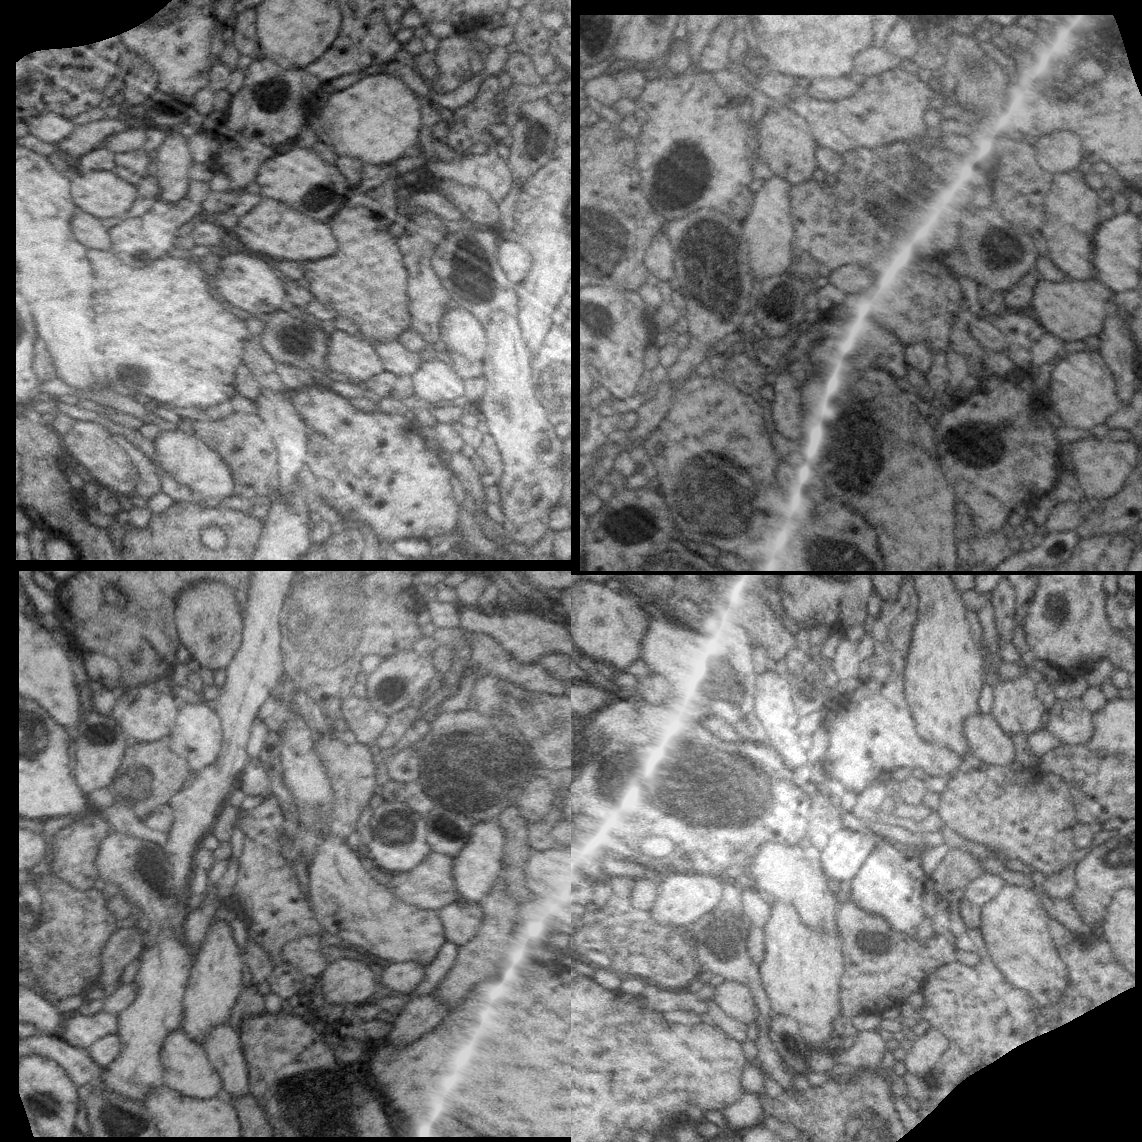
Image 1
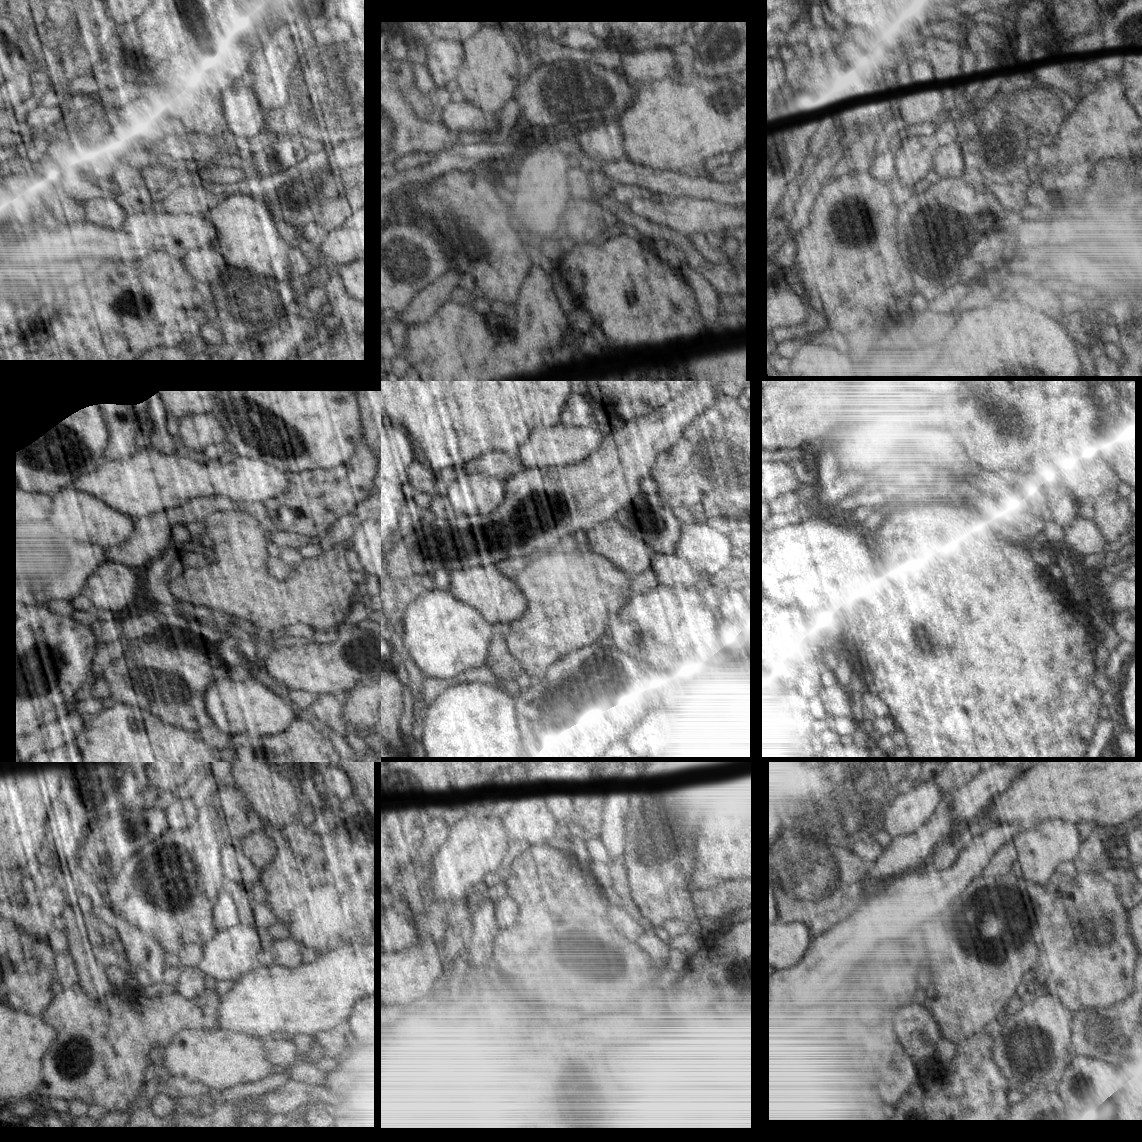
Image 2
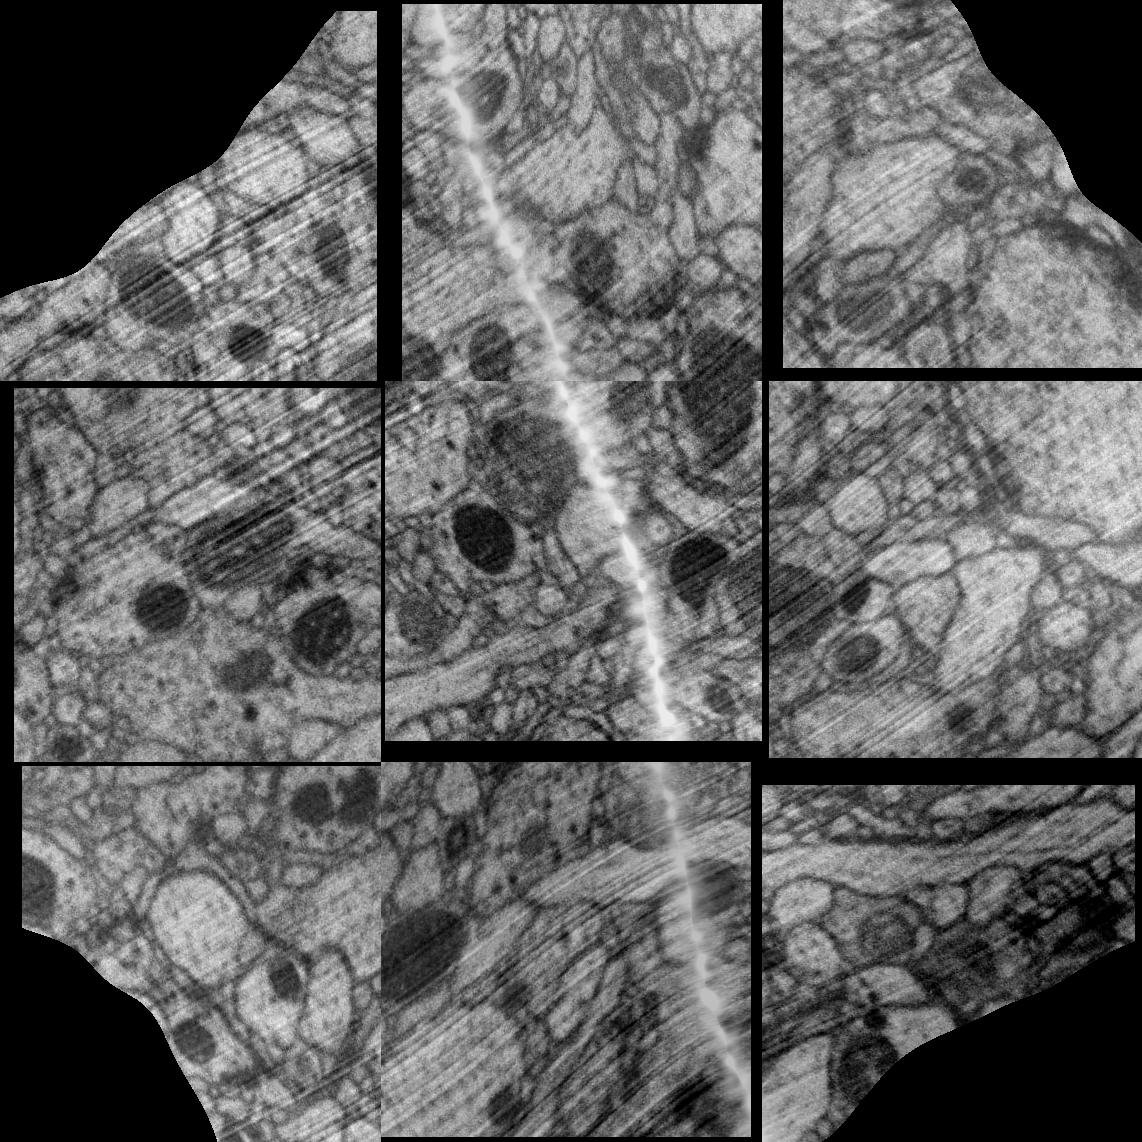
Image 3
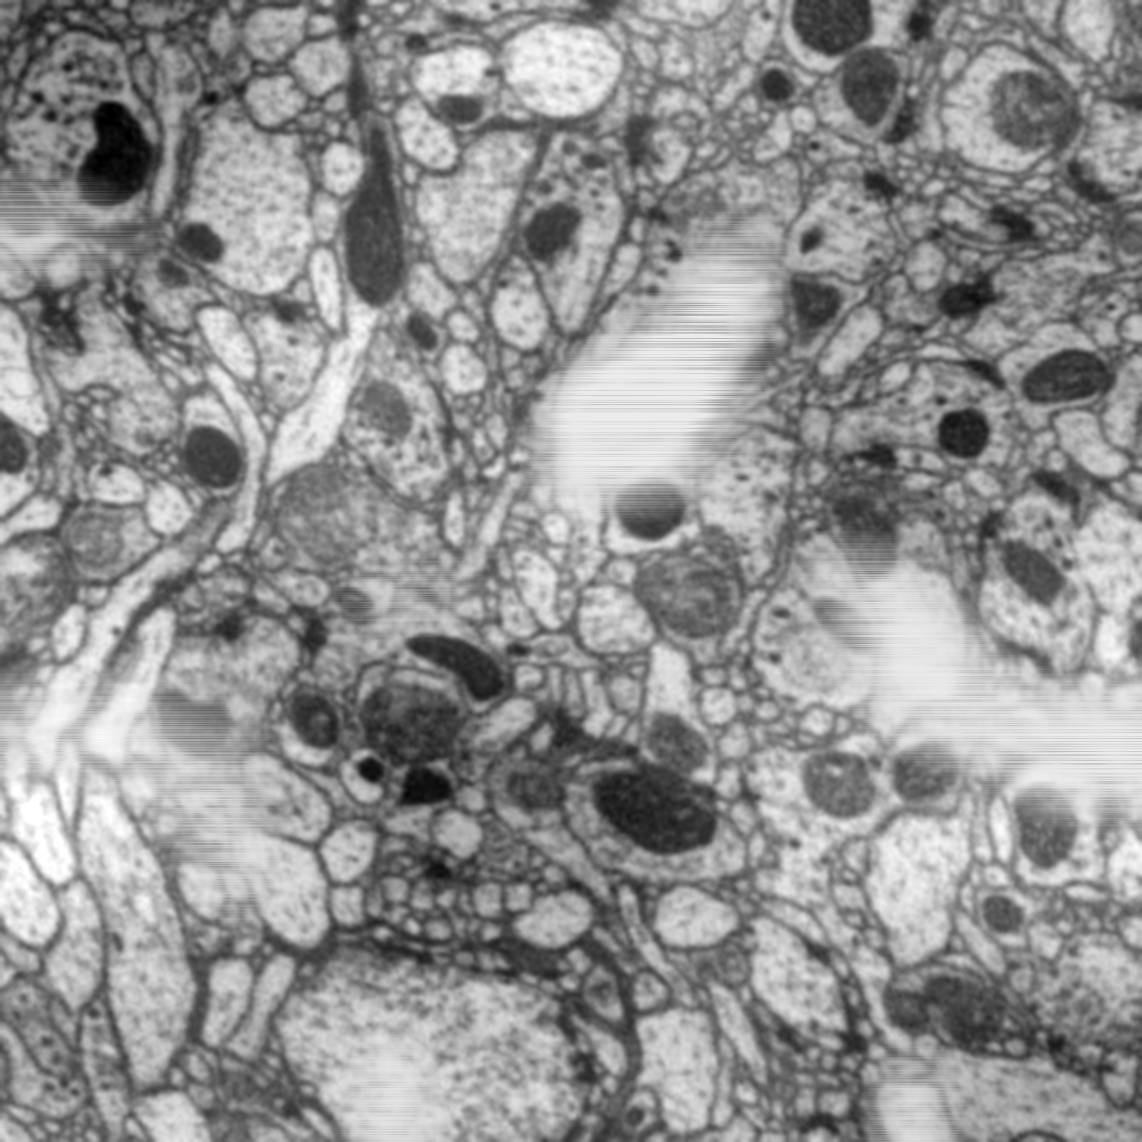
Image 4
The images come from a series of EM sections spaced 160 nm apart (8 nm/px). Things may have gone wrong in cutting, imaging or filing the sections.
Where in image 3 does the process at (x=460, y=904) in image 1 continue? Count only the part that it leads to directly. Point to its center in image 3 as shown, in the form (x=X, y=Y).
(x=970, y=539)

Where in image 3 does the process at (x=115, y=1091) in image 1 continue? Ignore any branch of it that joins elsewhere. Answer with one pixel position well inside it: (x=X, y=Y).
(x=612, y=872)

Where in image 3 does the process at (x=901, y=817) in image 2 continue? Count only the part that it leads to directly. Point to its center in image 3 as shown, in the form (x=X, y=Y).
(x=947, y=905)

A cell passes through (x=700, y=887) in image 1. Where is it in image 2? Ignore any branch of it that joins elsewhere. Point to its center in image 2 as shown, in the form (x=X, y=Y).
(x=489, y=77)

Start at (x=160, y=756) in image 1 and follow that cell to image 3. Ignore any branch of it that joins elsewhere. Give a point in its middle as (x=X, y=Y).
(x=873, y=928)

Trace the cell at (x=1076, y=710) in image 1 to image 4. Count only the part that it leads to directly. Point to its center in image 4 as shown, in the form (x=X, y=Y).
(x=1043, y=940)

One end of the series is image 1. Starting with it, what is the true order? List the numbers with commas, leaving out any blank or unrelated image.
1, 3, 4, 2

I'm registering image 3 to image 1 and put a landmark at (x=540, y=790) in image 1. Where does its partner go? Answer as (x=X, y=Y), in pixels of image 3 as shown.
(x=782, y=555)

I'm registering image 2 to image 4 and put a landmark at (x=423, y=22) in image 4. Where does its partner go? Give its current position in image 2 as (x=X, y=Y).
(x=381, y=624)

